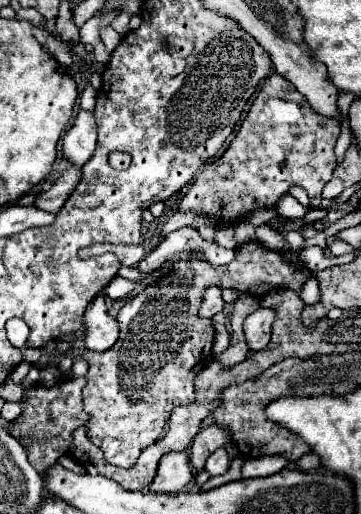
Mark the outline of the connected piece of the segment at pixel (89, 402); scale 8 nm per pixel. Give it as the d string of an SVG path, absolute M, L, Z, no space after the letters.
M251 242L251 244L239 246L235 250L233 262L227 266L211 266L199 256L177 258L171 264L169 272L157 278L159 284L157 282L149 284L137 296L129 298L117 314L121 334L115 346L111 346L107 352L91 352L91 350L83 352L83 360L89 362L89 372L85 374L87 384L83 388L83 406L91 416L85 426L87 426L87 434L93 440L93 444L97 444L105 452L105 460L119 468L131 468L135 460L139 458L141 450L157 442L165 424L169 422L171 410L193 402L195 398L193 378L197 376L201 368L209 364L209 360L213 360L211 348L213 348L215 329L210 319L197 316L201 296L205 294L209 286L225 284L225 288L241 290L241 284L237 282L243 282L243 292L247 292L245 286L249 284L245 282L259 282L259 286L263 286L263 294L269 294L271 290L277 290L277 288L291 288L291 290L301 292L305 282L311 276L313 272L295 268L281 252L275 252L261 244Z

